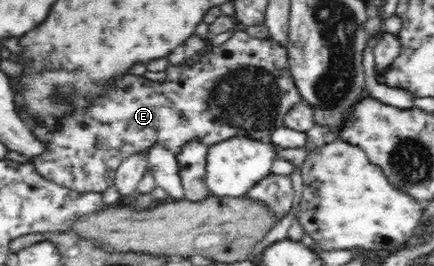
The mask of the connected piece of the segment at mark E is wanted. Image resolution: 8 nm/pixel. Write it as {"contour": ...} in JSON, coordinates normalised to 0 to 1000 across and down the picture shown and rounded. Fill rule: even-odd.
{"contour":[[[546,113],[537,120],[537,135],[521,158],[514,158],[505,173],[477,192],[461,226],[442,244],[412,244],[412,248],[387,248],[385,256],[385,297],[373,312],[346,305],[336,289],[320,289],[316,282],[293,274],[270,301],[267,320],[249,346],[249,357],[235,361],[224,383],[191,432],[191,425],[173,425],[164,451],[150,451],[150,474],[145,489],[127,496],[127,519],[118,523],[106,538],[108,571],[88,598],[76,602],[83,628],[99,647],[113,677],[124,677],[131,692],[147,699],[150,707],[164,711],[180,726],[219,722],[235,726],[247,714],[251,699],[260,695],[263,658],[267,654],[272,617],[283,609],[283,594],[297,586],[302,571],[316,571],[320,556],[343,556],[357,530],[371,534],[371,541],[385,560],[408,568],[408,556],[422,541],[422,534],[459,515],[472,541],[495,541],[500,530],[521,526],[523,519],[555,508],[574,511],[592,526],[615,530],[622,508],[638,489],[641,477],[654,470],[650,462],[657,421],[666,414],[680,391],[689,383],[694,365],[684,353],[680,312],[671,282],[671,256],[666,244],[666,218],[659,184],[643,173],[620,139],[578,139],[560,113]]]}

